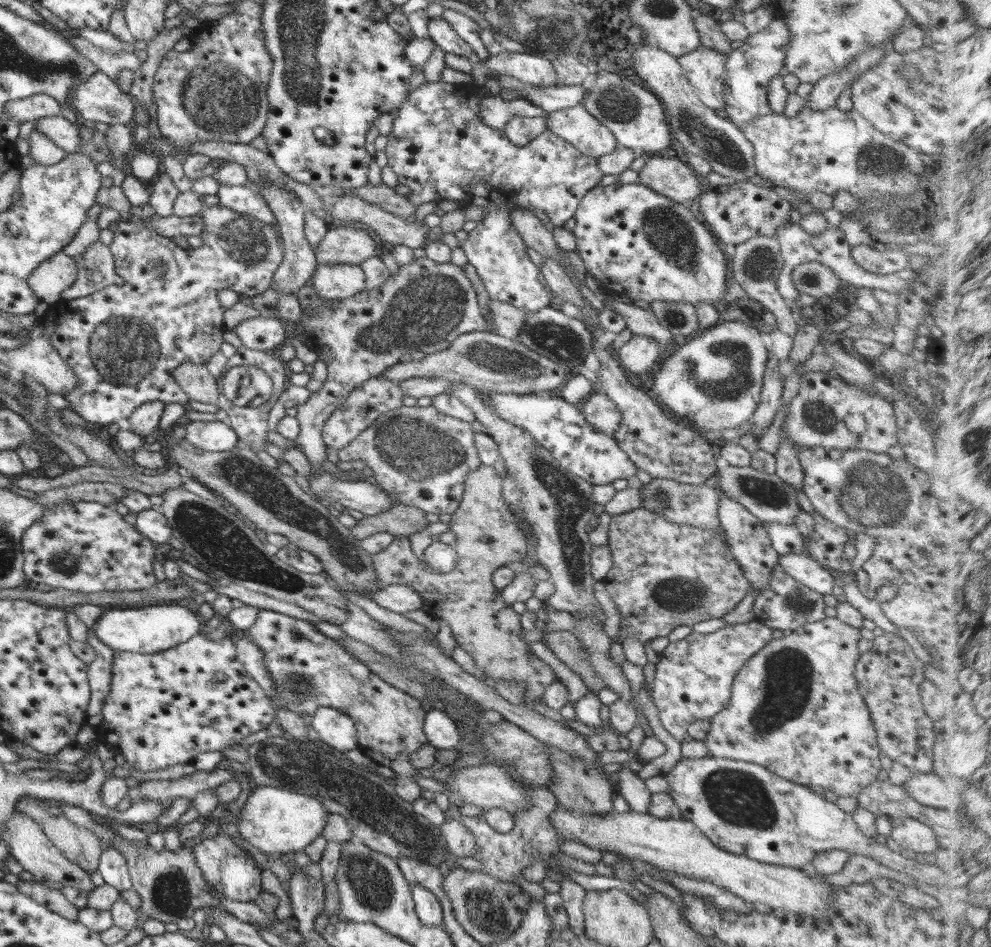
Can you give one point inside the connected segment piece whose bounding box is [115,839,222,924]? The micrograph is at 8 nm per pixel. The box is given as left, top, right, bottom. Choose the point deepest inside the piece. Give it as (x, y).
(170, 884)

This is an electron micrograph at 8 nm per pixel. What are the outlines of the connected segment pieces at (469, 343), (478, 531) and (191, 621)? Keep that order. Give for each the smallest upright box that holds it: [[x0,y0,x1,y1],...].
[[380,331,569,394],[371,465,557,702],[93,602,202,654]]

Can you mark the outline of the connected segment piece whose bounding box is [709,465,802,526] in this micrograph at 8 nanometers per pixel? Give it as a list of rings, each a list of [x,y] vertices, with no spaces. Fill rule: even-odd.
[[[726,466],[722,472],[717,472],[711,479],[709,486],[712,486],[728,497],[736,500],[748,513],[756,516],[764,523],[790,524],[794,526],[799,511],[802,508],[798,504],[797,494],[800,492],[795,487],[786,484],[775,474],[765,474],[754,470],[751,466]]]

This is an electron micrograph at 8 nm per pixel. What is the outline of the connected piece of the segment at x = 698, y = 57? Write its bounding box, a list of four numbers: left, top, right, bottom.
[677,45,726,111]

